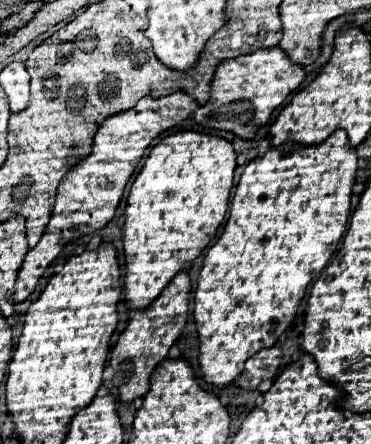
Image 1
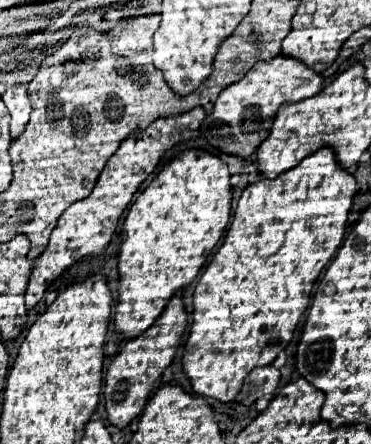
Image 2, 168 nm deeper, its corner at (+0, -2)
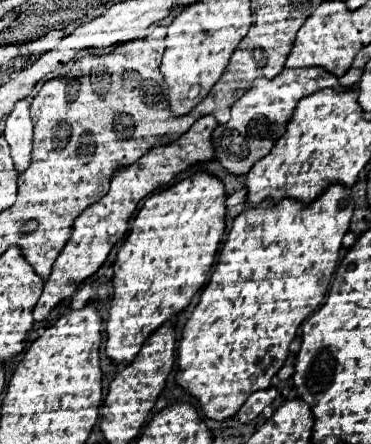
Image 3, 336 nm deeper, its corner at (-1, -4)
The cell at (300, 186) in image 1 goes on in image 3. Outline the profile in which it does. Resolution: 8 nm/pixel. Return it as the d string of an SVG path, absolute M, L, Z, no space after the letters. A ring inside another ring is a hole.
M333 184L329 186L311 206L301 206L301 202L297 200L281 200L279 204L273 204L273 202L261 202L261 206L257 208L247 208L243 214L239 214L235 220L233 220L233 228L219 252L219 260L215 264L215 270L211 274L211 280L209 284L203 288L201 292L201 300L199 304L195 306L191 318L187 320L185 328L183 328L183 334L181 334L181 342L179 342L179 348L177 348L177 362L179 362L179 372L175 374L175 382L187 390L201 406L203 414L211 420L227 420L227 418L233 418L237 414L237 410L245 404L245 398L249 398L249 394L257 392L257 390L267 390L271 386L271 378L281 370L287 354L289 354L289 344L293 342L295 334L297 334L297 328L301 326L301 322L313 314L327 290L329 290L329 284L333 280L333 272L337 268L337 260L339 260L339 250L341 250L341 240L343 236L347 234L349 230L349 220L353 216L353 200L351 200L351 194L349 194L349 188L345 186L339 186L339 184Z

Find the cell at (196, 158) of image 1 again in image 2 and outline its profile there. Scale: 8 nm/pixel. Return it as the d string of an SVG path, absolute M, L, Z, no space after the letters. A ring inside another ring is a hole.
M196 148L184 150L170 158L154 176L154 180L136 196L122 226L122 246L118 256L118 270L120 270L120 286L118 286L118 304L114 314L116 330L122 332L126 338L134 338L142 334L148 326L164 310L170 296L188 286L208 256L212 254L214 246L222 238L232 208L232 186L230 186L230 170L228 166L210 152L202 152Z

